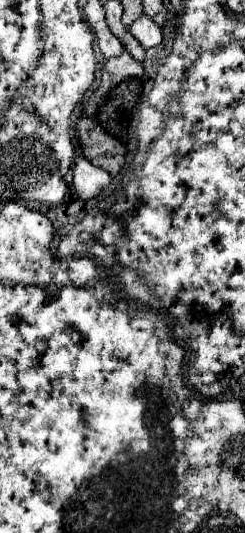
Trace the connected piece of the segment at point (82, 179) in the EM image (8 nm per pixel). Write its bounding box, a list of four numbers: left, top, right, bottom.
[73,156,111,200]

